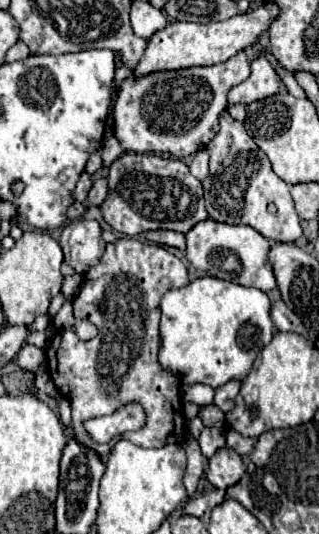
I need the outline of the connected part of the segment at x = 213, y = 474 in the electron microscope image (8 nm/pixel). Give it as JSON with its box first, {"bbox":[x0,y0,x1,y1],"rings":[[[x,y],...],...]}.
{"bbox":[207,447,245,489],"rings":[[[227,447],[217,449],[217,453],[209,459],[207,479],[217,489],[227,489],[235,485],[243,473],[245,473],[245,465],[239,453],[235,453],[233,449],[227,449]]]}

